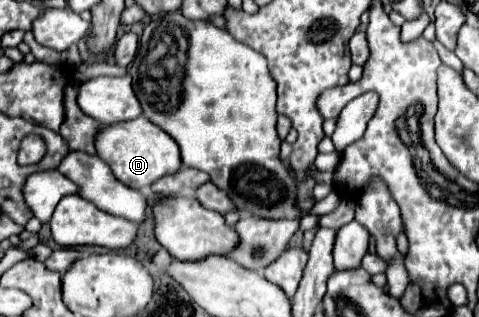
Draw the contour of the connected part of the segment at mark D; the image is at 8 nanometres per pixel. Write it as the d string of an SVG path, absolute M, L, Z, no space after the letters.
M138 116L128 122L102 126L94 136L94 146L96 146L96 154L112 168L112 174L122 184L134 190L150 186L166 172L176 172L182 164L178 144L172 138L168 138L168 134L162 128L156 128L144 116Z

